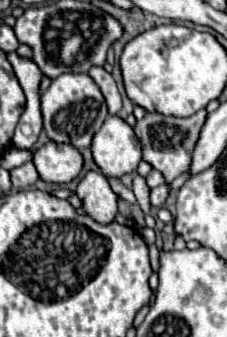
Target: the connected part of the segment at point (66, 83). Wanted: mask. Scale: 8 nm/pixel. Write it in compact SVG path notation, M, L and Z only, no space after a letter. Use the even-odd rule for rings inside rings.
M60 74L52 80L48 90L42 94L42 116L44 116L44 130L54 142L68 142L78 150L88 148L92 136L100 130L108 116L108 106L94 86L94 80L88 74Z

